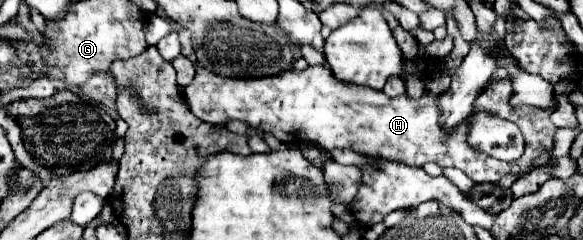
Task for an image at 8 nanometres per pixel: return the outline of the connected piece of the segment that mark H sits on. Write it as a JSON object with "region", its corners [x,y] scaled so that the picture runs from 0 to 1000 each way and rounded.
{"region":[[[336,267],[336,317],[319,383],[319,425],[329,475],[360,517],[388,517],[391,492],[405,492],[419,500],[443,550],[467,550],[494,608],[542,600],[552,608],[552,625],[604,617],[628,650],[683,667],[700,692],[748,675],[758,700],[789,700],[813,758],[854,758],[864,725],[899,733],[913,708],[913,675],[926,642],[947,633],[947,575],[954,550],[943,508],[947,467],[926,467],[926,450],[902,442],[882,450],[875,442],[875,408],[875,342],[854,333],[820,392],[813,458],[830,450],[834,467],[851,467],[851,483],[864,483],[864,500],[882,508],[892,533],[902,583],[902,633],[885,675],[858,675],[810,625],[799,583],[803,517],[796,508],[789,508],[775,558],[762,550],[751,508],[751,400],[727,392],[720,417],[710,417],[693,392],[666,408],[659,383],[576,333],[563,275],[528,275],[518,300],[494,292],[446,333],[388,333]]]}

